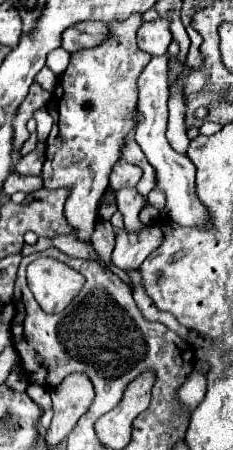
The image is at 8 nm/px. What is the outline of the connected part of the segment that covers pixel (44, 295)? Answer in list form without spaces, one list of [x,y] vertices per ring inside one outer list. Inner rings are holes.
[[[38,258],[28,266],[28,286],[44,312],[62,312],[84,286],[84,276],[54,258]]]

